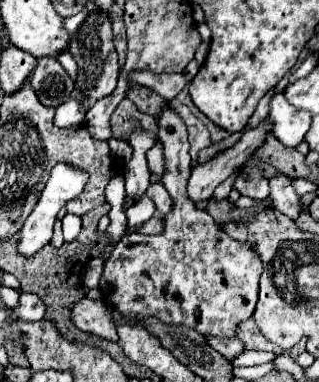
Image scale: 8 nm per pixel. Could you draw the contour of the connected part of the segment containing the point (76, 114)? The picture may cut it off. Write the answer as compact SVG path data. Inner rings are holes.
M68 99L66 103L62 103L62 105L56 109L54 123L56 123L58 127L78 125L78 123L84 123L84 115L86 115L86 109L84 109L76 99Z

